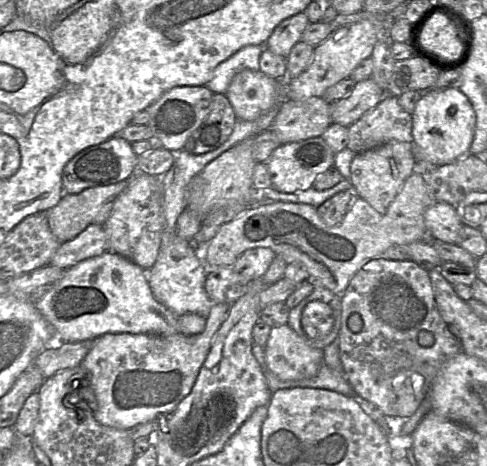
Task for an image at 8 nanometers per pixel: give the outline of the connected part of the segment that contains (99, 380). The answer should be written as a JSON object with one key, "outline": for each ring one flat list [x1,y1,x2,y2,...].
{"outline":[[213,304,207,316,205,330,197,335,106,333,94,339,91,349,80,365,89,374,87,401,95,419,104,426,128,430,138,424,156,421,159,417,169,414,192,390,213,338,228,317,229,310,229,304]]}

